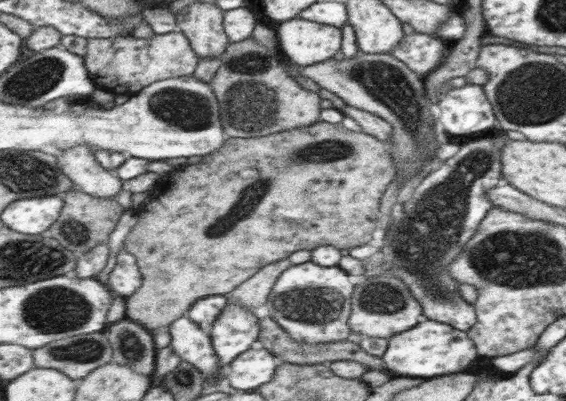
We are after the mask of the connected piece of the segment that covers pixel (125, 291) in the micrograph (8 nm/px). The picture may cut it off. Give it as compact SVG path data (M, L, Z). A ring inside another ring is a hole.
M121 249L118 264L110 274L110 285L116 295L125 299L138 293L145 286L145 275L140 267L141 262L133 253Z

